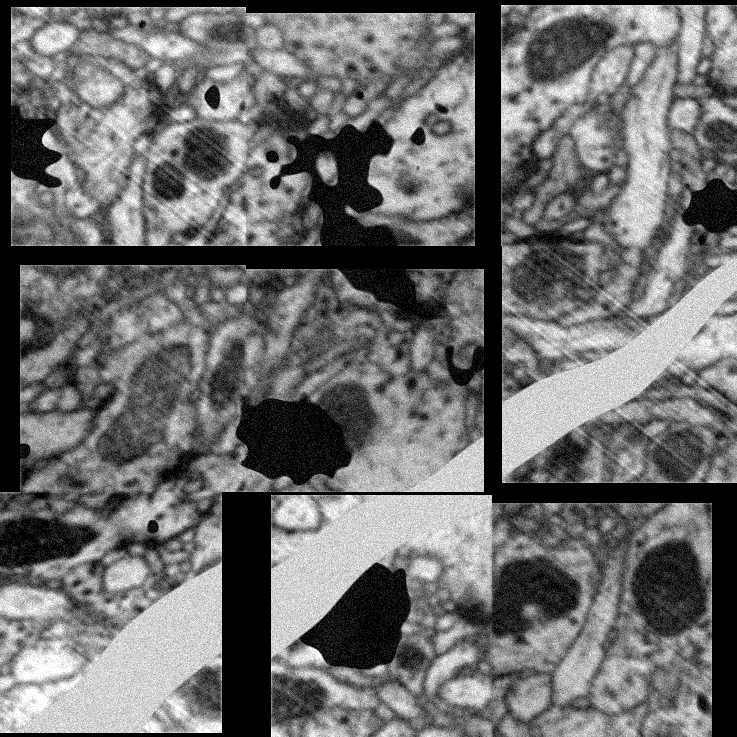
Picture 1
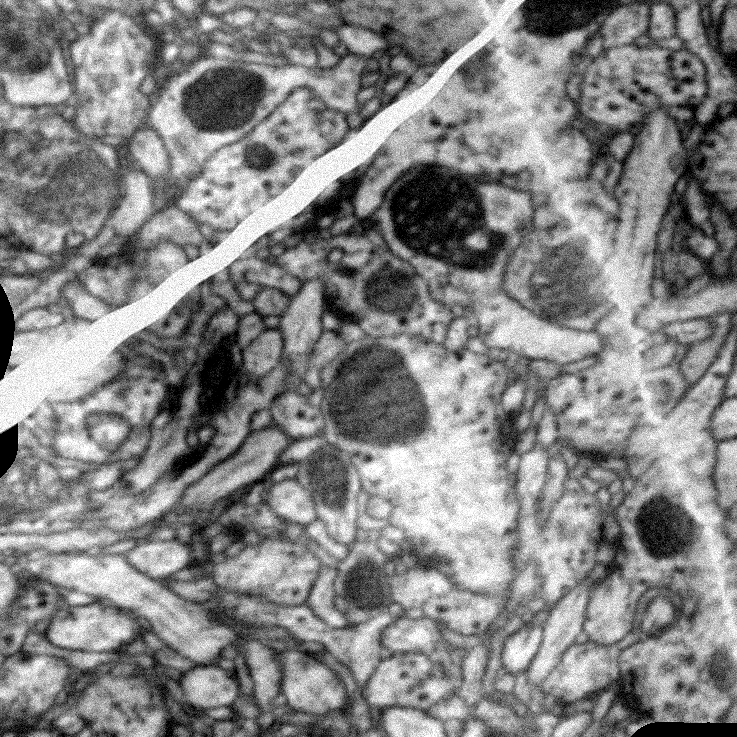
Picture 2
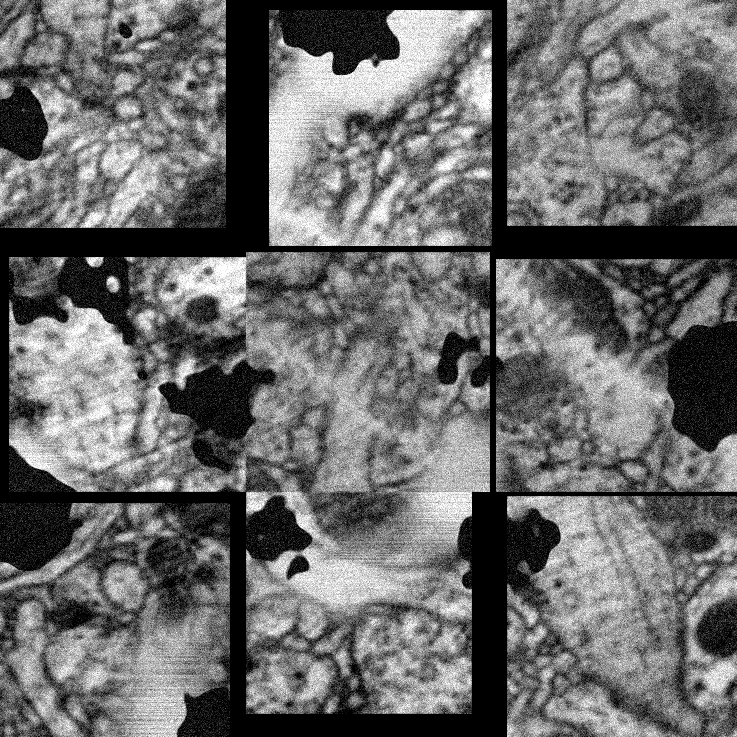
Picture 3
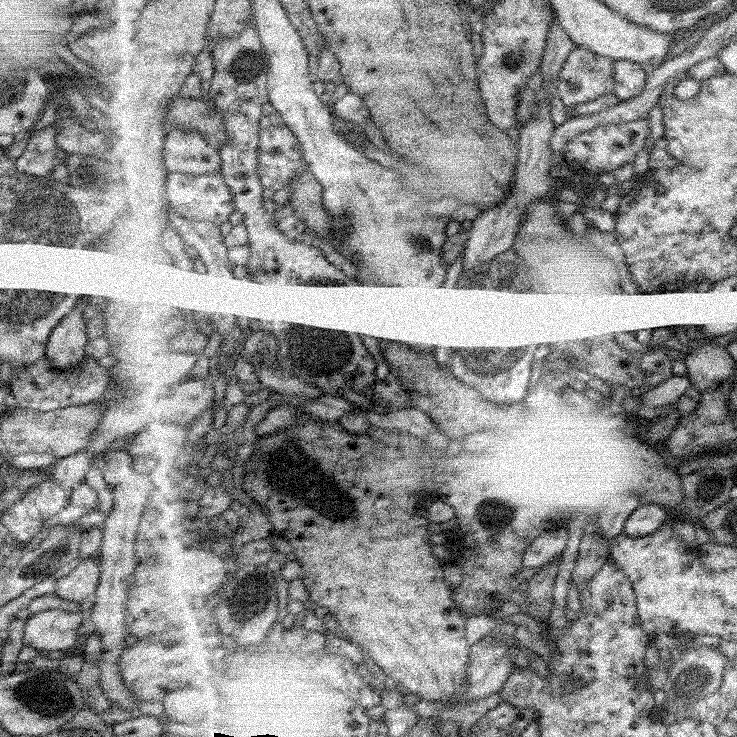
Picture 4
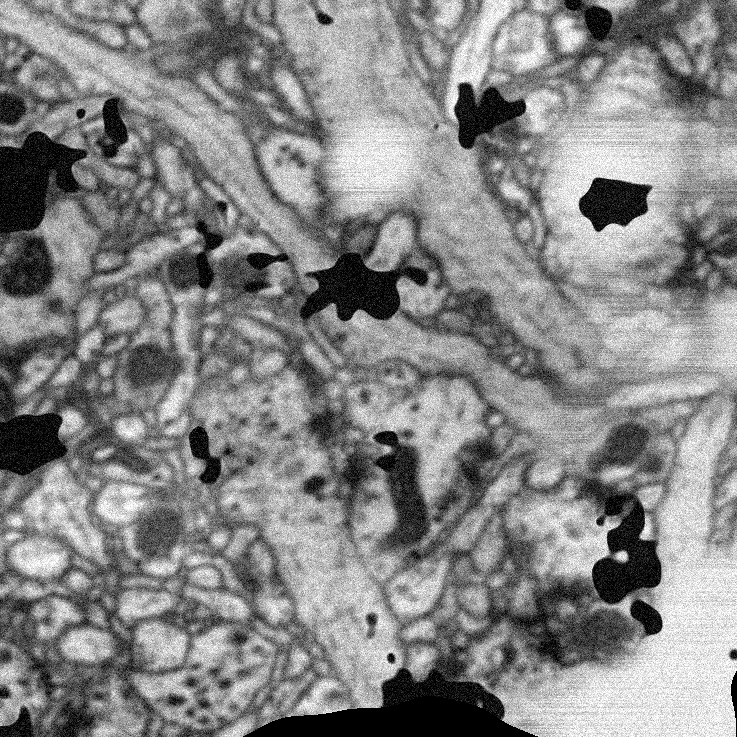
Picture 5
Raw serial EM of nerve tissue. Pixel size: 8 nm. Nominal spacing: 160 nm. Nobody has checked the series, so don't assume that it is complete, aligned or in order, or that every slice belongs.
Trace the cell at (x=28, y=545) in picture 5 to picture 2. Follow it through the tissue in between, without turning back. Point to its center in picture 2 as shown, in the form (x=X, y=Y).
(x=283, y=572)

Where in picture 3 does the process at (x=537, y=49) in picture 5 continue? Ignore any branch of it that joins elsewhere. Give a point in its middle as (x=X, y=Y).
(x=275, y=617)

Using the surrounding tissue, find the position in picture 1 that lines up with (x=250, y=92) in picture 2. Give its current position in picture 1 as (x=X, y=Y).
(x=242, y=146)

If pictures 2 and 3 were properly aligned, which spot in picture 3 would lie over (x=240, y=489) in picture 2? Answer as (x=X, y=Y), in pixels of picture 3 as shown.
(x=75, y=556)

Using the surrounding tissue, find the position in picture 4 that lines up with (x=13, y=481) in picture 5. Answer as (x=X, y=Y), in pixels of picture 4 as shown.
(x=103, y=598)

